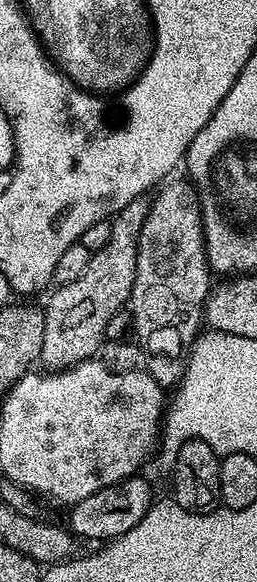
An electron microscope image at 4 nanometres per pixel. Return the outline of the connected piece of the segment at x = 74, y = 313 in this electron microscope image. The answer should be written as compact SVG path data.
M149 196L134 197L132 203L121 206L110 221L112 236L100 251L90 254L88 267L80 274L80 279L57 286L50 302L45 302L44 345L40 361L46 364L43 366L47 370L68 369L81 361L91 360L101 350L107 340L108 319L129 302L132 283L136 283L140 227L144 227L144 219L148 219L150 203Z

